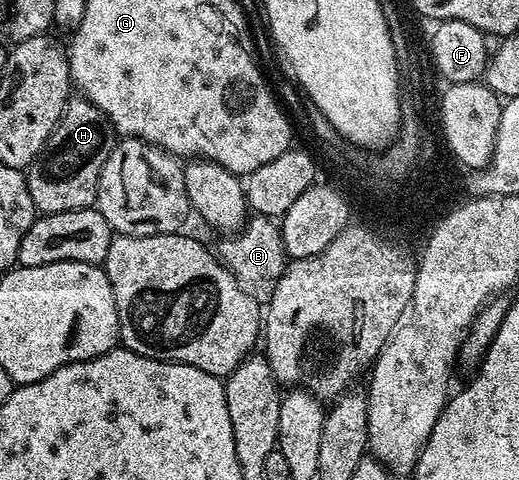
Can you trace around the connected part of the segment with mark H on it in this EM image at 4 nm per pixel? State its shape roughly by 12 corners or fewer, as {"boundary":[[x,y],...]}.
{"boundary":[[82,95],[25,170],[36,210],[92,208],[117,134]]}

